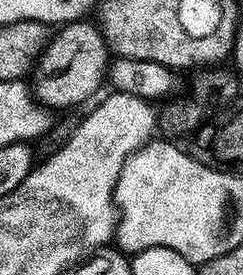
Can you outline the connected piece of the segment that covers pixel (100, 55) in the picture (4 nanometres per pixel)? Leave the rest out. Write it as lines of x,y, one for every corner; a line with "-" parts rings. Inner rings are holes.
95,21
65,22
57,30
60,31
51,35
48,47
36,61
30,85
43,106
53,112
68,112
73,109
71,106
80,106
87,98
94,97
100,85
105,85
110,51

